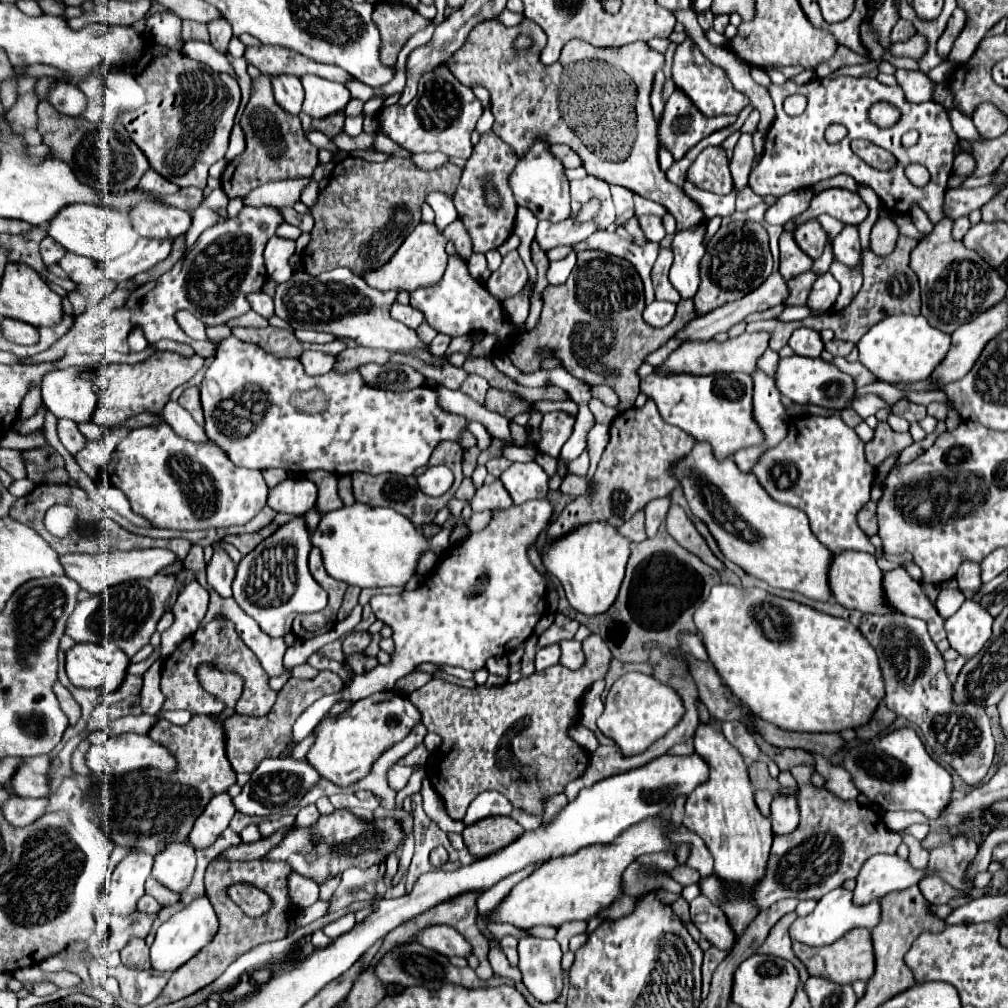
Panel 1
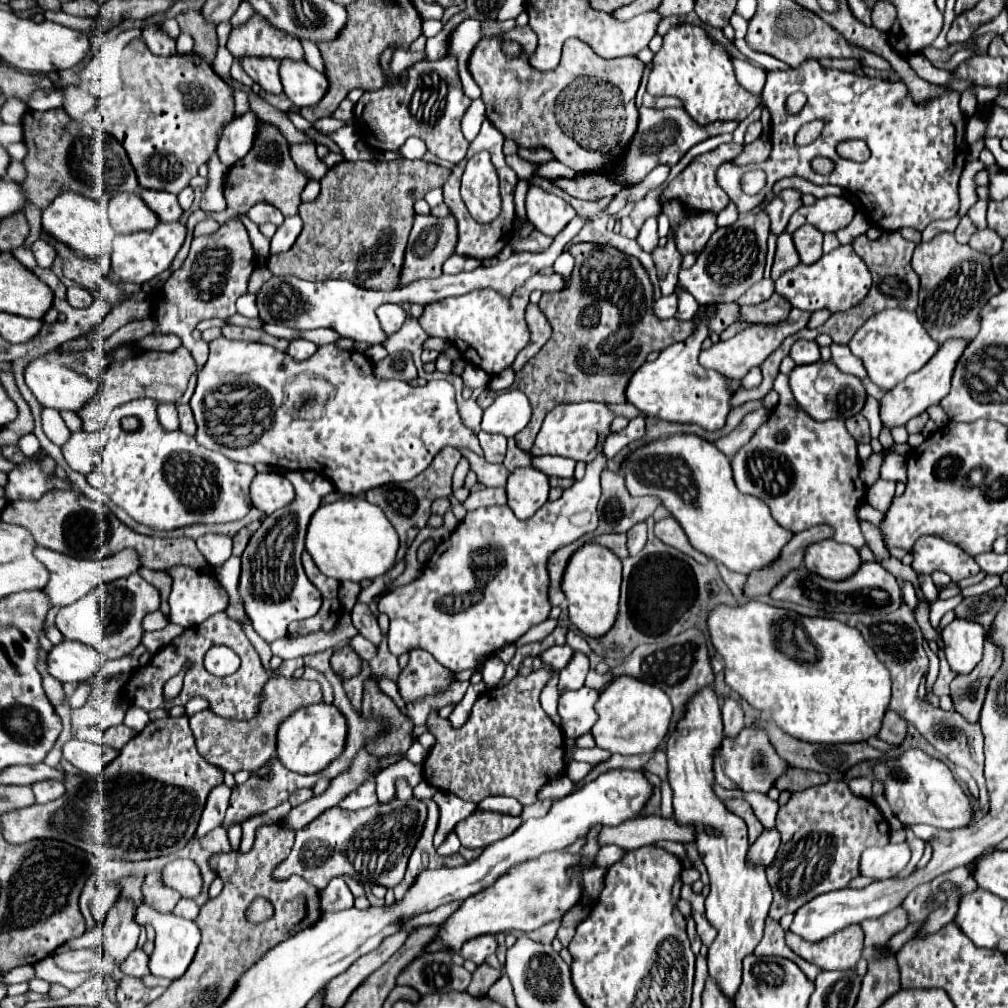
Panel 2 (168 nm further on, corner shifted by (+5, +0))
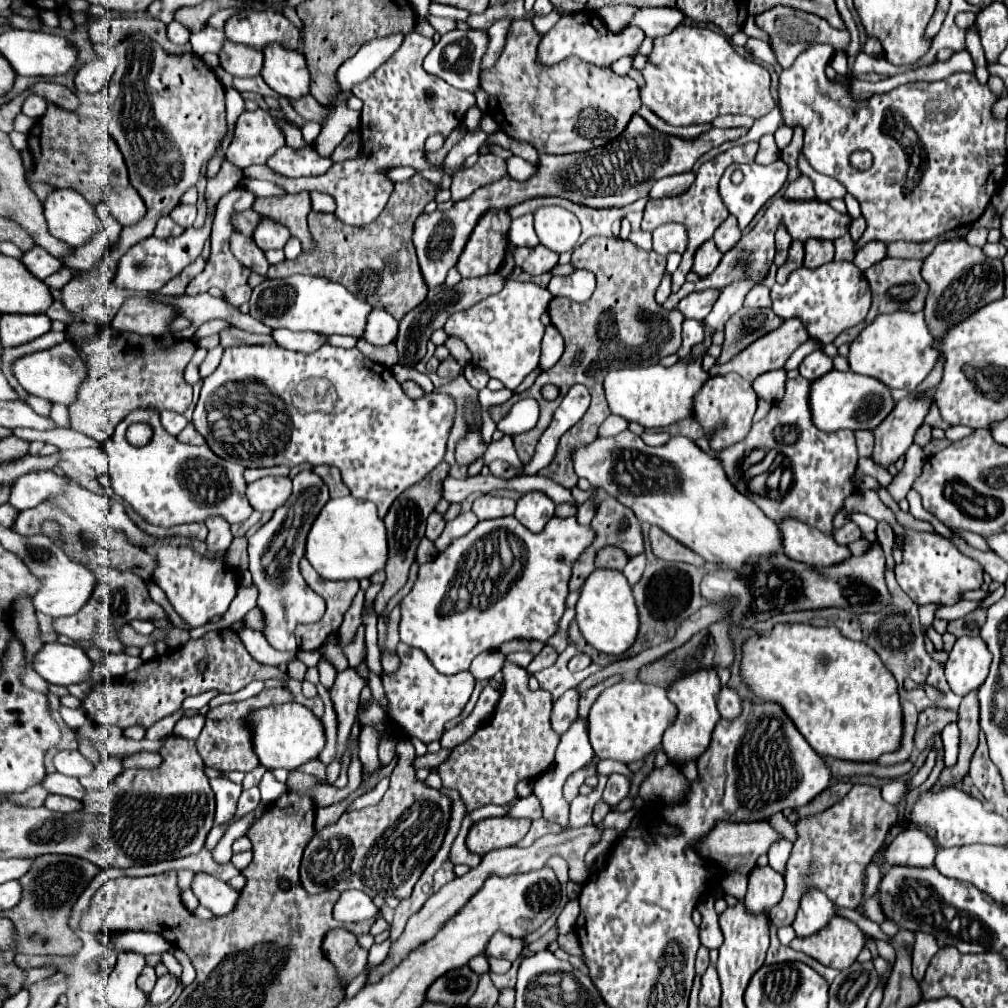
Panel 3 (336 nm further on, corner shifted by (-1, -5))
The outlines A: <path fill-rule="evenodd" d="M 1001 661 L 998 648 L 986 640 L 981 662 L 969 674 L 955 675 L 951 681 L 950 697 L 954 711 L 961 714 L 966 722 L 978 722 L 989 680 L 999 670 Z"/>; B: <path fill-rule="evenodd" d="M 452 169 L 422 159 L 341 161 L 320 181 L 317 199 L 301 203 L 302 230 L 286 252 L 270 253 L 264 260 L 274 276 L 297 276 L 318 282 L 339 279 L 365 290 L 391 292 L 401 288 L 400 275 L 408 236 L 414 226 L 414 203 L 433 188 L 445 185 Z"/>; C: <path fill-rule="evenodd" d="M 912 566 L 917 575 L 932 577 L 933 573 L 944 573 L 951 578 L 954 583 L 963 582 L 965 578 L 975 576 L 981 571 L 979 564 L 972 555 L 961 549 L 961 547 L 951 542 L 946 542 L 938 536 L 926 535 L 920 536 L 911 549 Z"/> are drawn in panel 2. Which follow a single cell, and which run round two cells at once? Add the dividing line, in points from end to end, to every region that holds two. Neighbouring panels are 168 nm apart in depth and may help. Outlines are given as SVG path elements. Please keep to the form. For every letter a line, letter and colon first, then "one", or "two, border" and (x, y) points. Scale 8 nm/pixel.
A: one
B: one
C: one

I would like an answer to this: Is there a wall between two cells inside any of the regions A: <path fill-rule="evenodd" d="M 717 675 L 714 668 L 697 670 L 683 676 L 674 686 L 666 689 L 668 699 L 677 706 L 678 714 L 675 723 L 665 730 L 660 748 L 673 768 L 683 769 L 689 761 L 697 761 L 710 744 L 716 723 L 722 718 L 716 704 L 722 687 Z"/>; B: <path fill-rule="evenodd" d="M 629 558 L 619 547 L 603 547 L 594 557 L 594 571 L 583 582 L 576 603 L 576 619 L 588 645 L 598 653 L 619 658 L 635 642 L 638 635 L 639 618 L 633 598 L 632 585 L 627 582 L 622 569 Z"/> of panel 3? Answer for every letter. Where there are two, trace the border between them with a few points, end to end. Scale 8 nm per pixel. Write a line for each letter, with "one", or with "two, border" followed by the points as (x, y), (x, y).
A: one
B: two, border (594, 568), (606, 567), (621, 571)

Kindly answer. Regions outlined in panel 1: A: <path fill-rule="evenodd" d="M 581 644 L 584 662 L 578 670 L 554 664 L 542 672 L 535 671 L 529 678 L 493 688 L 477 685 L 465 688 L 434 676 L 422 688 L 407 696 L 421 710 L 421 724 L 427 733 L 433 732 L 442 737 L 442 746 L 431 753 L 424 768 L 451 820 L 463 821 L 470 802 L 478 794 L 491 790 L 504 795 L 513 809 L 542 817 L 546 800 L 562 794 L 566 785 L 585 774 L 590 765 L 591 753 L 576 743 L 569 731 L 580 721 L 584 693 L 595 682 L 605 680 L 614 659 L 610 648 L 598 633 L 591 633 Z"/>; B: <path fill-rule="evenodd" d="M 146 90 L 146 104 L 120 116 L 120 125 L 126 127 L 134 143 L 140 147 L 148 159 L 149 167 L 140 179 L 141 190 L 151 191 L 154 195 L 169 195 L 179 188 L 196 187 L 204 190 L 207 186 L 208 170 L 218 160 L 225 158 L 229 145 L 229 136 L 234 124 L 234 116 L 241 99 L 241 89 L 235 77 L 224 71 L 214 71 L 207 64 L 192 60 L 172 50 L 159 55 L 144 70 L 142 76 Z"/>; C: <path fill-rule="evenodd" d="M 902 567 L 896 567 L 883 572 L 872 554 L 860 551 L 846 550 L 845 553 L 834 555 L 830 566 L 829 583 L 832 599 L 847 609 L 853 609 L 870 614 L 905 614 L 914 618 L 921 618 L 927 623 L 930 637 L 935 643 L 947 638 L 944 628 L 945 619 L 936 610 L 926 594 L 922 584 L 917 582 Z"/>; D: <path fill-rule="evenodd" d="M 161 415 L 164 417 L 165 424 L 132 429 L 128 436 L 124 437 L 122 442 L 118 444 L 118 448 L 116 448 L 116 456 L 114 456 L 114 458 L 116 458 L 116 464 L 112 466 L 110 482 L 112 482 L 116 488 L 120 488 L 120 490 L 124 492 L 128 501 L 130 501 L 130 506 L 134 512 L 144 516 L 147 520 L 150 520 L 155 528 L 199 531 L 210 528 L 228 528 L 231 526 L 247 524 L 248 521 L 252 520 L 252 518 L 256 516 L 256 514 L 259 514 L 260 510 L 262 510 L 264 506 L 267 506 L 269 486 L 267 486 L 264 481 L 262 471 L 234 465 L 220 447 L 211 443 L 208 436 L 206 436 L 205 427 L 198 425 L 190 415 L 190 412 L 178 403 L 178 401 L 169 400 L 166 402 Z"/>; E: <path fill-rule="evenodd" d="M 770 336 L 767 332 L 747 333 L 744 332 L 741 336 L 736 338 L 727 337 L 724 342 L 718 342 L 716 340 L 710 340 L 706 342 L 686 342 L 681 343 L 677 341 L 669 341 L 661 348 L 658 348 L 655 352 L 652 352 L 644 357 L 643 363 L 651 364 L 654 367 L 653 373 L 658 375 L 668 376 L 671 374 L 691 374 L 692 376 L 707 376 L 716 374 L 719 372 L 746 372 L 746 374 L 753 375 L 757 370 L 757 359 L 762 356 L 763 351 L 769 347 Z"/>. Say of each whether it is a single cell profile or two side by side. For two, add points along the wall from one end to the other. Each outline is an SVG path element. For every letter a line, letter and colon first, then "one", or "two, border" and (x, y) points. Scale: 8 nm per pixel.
A: one
B: two, border (149, 167), (164, 177), (179, 187)
C: two, border (885, 572), (882, 576), (885, 597), (897, 612)
D: two, border (165, 422), (179, 435), (190, 441), (210, 443)
E: two, border (679, 345), (661, 363), (654, 367)

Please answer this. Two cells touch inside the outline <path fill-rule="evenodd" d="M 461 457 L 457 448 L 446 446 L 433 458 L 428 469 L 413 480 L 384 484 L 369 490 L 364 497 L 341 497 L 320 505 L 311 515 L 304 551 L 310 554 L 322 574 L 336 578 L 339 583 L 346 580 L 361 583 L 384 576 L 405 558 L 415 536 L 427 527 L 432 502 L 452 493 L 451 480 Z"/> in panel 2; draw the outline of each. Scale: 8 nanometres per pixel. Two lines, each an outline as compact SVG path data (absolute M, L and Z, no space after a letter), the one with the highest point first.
M446 446L446 448L439 451L436 458L433 458L428 469L413 478L413 480L384 484L384 486L379 486L379 488L369 490L369 493L364 494L367 502L379 506L383 510L385 517L389 519L393 529L398 534L400 545L396 563L405 558L405 552L411 546L411 542L415 540L415 536L419 534L419 531L427 527L427 522L431 516L432 502L442 497L448 497L452 493L451 480L455 472L455 466L458 465L457 463L460 462L461 457L461 452L457 448Z
M341 497L335 502L320 505L311 515L307 527L304 551L310 554L317 569L336 578L339 583L384 576L396 565L399 537L379 506L367 502L365 497Z

